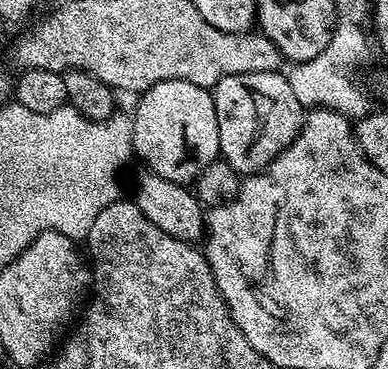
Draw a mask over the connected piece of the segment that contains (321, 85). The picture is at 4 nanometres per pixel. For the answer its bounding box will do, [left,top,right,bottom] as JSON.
[285,21,372,121]

